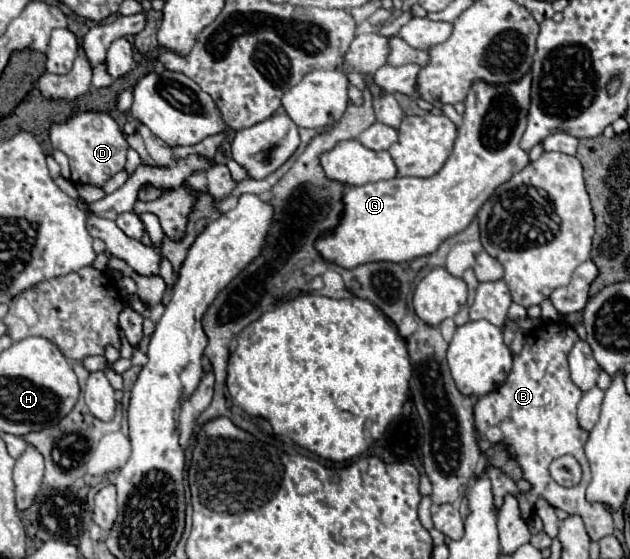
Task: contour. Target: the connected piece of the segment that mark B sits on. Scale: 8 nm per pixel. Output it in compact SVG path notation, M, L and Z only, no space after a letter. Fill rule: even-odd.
M542 323L540 327L528 331L522 353L514 357L514 365L512 365L512 371L506 383L500 385L496 391L478 399L474 407L474 417L476 417L480 449L486 451L490 443L498 443L498 441L506 443L510 453L516 455L518 465L524 471L524 477L532 485L532 489L526 495L520 495L518 491L514 491L512 479L506 479L506 475L502 475L494 467L486 467L484 475L488 475L492 481L492 493L494 493L496 507L502 505L502 499L506 493L512 493L518 497L522 515L528 519L530 513L534 511L534 501L538 497L544 497L552 507L558 507L570 515L578 513L586 523L586 531L590 539L600 541L602 537L612 535L614 521L612 521L610 507L596 503L596 501L586 501L586 495L584 495L592 479L590 465L584 455L584 445L590 433L578 425L576 407L582 399L582 391L572 383L568 361L566 361L566 355L570 353L570 347L576 341L578 341L578 335L568 323ZM566 453L578 459L578 463L582 465L582 473L584 473L580 485L572 489L560 487L548 473L548 465L552 463L552 459L566 455Z

